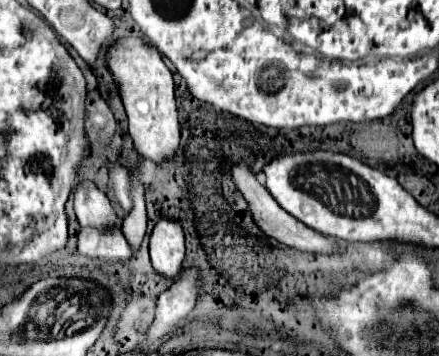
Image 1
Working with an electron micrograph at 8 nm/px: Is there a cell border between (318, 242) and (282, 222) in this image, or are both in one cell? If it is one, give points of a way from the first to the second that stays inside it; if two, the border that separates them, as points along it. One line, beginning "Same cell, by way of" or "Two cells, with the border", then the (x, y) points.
Same cell, by way of (300, 233)

